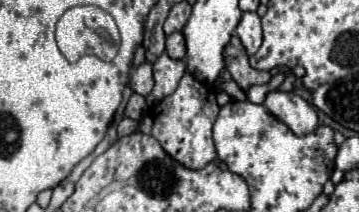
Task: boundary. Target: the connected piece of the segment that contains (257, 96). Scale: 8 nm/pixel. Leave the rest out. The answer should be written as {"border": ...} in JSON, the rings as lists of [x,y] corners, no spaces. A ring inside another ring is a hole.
{"border":[[[277,74],[277,76],[273,76],[271,81],[266,85],[252,86],[246,92],[248,101],[254,104],[262,104],[267,94],[276,90],[277,86],[279,86],[283,80],[285,80],[285,76],[283,76],[283,74]]]}

